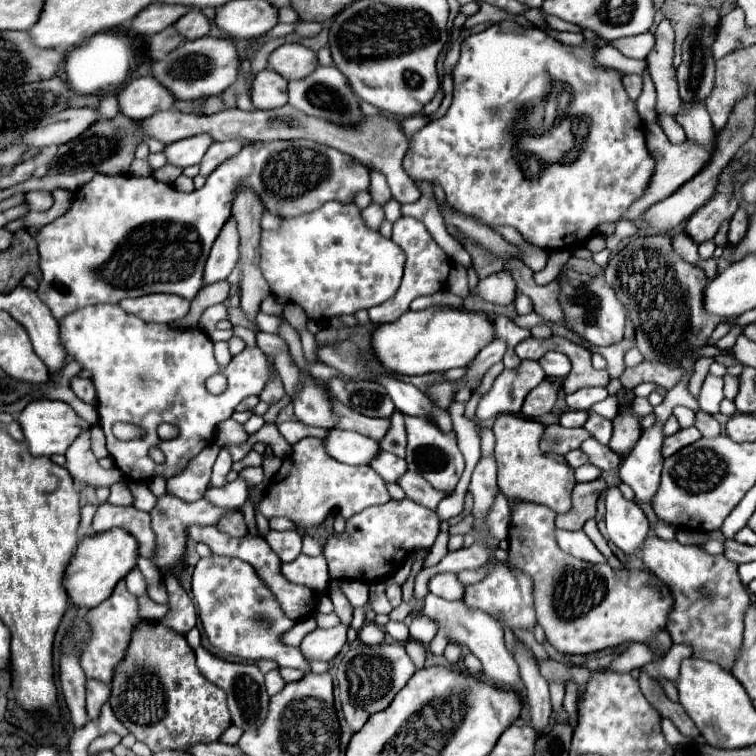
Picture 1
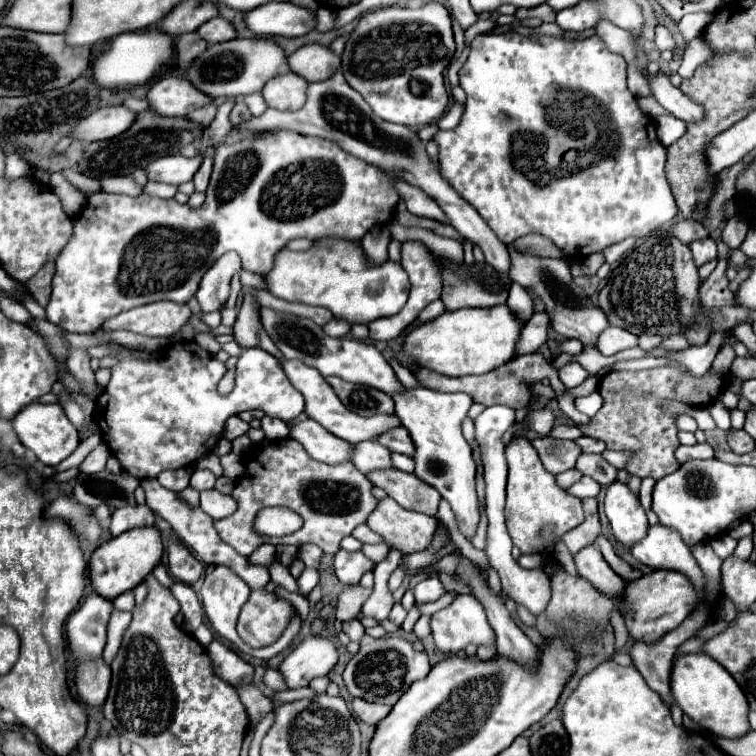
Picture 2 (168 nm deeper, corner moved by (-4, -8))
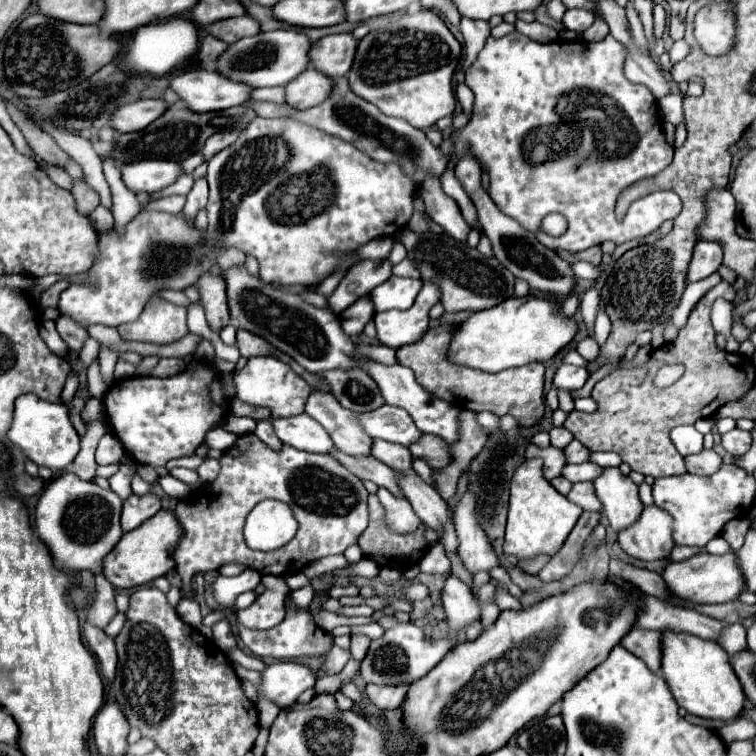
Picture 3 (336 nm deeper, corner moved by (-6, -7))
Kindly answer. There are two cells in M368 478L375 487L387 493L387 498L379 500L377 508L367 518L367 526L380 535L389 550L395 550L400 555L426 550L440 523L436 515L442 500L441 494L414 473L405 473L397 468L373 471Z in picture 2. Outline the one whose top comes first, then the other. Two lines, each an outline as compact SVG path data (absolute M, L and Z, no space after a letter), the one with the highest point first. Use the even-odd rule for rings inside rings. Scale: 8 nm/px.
M397 468L373 471L368 478L375 487L379 487L387 496L392 497L405 509L436 517L441 494L428 483L421 481L414 473L405 473Z
M389 496L379 500L377 508L366 521L389 550L395 550L400 555L426 550L439 523L436 517L405 509Z

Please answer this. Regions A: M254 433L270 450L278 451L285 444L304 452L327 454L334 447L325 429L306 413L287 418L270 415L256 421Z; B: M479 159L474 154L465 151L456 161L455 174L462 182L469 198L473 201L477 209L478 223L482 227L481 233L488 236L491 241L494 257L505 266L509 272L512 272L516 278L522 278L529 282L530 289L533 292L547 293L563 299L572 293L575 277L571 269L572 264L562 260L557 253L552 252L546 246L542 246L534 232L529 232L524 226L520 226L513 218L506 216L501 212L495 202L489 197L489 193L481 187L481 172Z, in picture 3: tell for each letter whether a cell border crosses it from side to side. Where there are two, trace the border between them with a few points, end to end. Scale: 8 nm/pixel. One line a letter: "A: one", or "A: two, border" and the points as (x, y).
A: two, border (266, 419), (275, 435), (283, 443)
B: one

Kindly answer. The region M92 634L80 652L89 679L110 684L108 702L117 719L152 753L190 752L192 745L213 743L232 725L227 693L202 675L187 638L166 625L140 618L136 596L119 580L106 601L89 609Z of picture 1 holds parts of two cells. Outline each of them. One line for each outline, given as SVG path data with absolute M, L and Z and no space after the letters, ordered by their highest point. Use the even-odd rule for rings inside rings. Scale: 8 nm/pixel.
M119 580L115 590L106 601L88 610L87 619L91 625L92 634L80 652L81 668L85 671L87 678L110 684L114 669L129 646L131 631L134 624L138 623L138 618L140 616L137 598L127 591L124 580Z
M138 618L129 646L114 669L108 702L117 719L152 753L190 752L192 745L213 743L232 725L227 693L202 675L187 638L166 625Z

